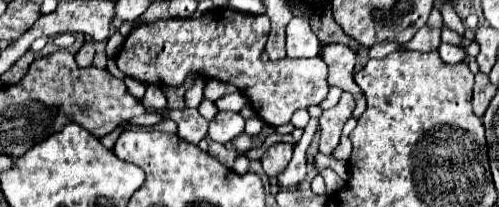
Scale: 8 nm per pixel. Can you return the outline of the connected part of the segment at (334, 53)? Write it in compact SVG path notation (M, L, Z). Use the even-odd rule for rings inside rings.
M327 43L321 47L321 59L329 67L327 83L329 87L339 87L343 91L349 91L355 97L355 111L353 117L359 119L365 111L365 95L359 89L359 85L353 79L353 67L355 67L355 53L343 45L343 43Z

